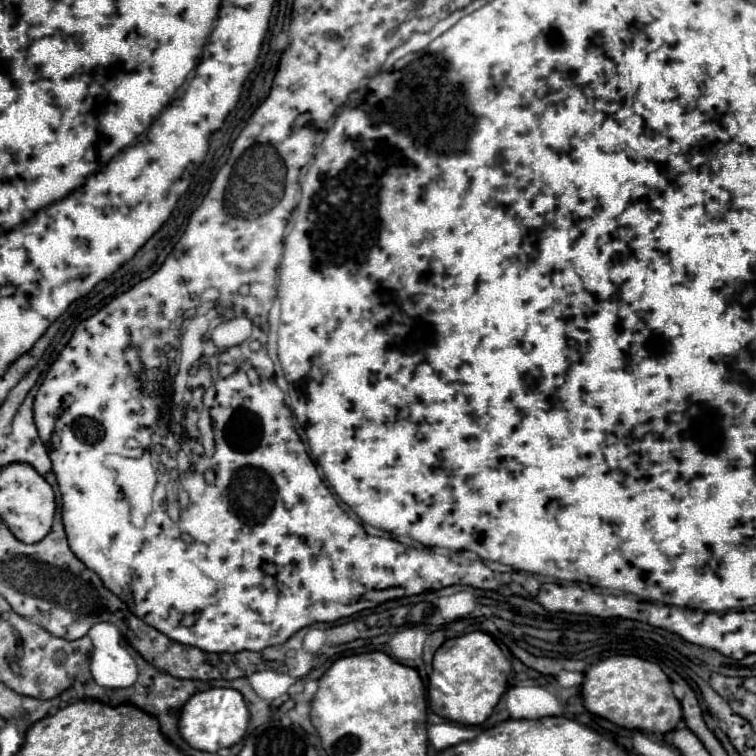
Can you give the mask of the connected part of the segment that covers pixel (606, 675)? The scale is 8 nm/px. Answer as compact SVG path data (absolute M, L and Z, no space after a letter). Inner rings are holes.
M613 656L593 664L589 672L585 672L583 704L591 714L607 718L621 728L653 734L667 734L675 730L683 716L681 704L673 696L671 682L665 672L657 664L637 656Z

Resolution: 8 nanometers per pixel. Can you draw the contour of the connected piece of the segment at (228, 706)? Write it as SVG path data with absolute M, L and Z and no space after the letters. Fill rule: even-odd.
M209 688L205 692L193 694L193 698L185 702L179 718L179 734L191 748L217 752L219 748L229 748L237 744L247 730L247 722L249 710L243 702L241 692L233 688Z

